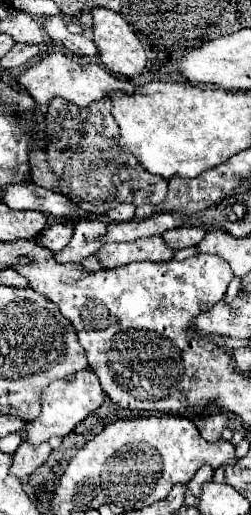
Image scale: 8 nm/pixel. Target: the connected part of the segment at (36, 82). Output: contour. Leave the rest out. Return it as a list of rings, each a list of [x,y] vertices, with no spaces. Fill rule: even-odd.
[[[63,53],[47,55],[43,61],[39,61],[31,69],[27,69],[23,75],[19,75],[19,85],[25,87],[39,105],[47,105],[53,97],[63,97],[79,107],[87,107],[93,101],[105,99],[107,91],[115,89],[113,83],[109,85],[109,75],[99,63],[79,61],[79,55],[73,55],[73,53],[71,55],[63,55]]]

